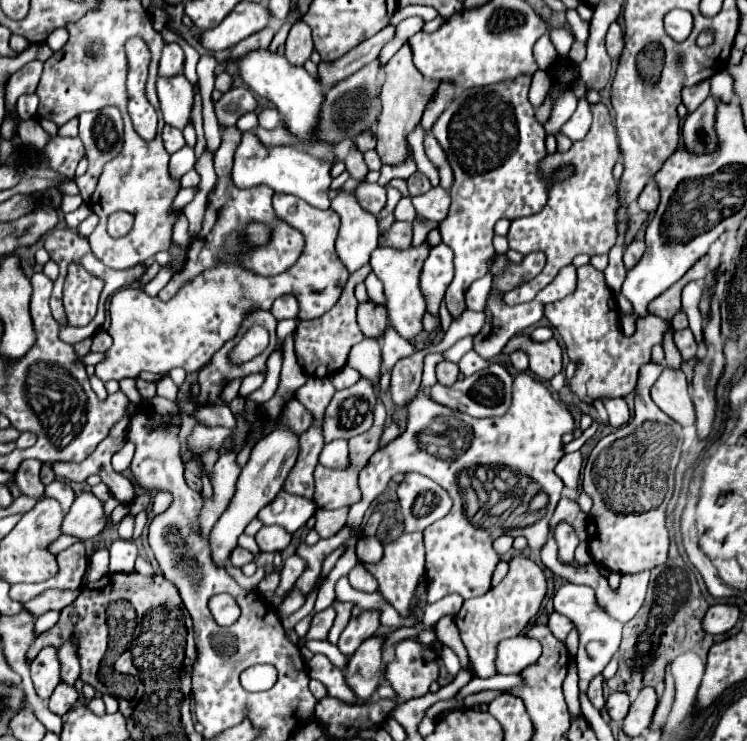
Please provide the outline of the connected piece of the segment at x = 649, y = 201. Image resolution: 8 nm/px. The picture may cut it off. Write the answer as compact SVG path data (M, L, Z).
M650 180L650 182L646 184L646 188L642 190L640 198L638 198L638 206L640 206L640 210L644 210L644 212L652 214L652 212L656 210L658 202L660 202L660 194L658 194L658 186L656 186L656 182L654 182L654 180Z

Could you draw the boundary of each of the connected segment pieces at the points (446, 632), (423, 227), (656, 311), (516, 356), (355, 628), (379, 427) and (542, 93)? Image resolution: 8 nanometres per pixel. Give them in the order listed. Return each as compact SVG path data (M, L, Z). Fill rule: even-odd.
M452 616L440 618L438 624L434 626L434 632L436 632L436 638L438 638L442 644L446 644L448 648L452 648L452 650L456 652L456 656L460 658L462 668L468 670L468 668L470 668L470 658L468 658L468 654L466 654L466 648L464 648L464 644L462 644L460 636L458 636L458 628L456 628L456 624L454 624L454 618L452 618Z
M428 218L416 220L416 222L414 222L414 240L412 240L412 244L414 244L414 246L422 244L422 242L426 240L428 232L434 230L436 226L438 226L438 222L432 222L432 220L428 220Z
M706 254L704 258L700 258L700 262L696 262L696 266L692 266L692 270L688 270L688 274L684 274L684 278L680 278L680 282L676 282L676 286L672 286L672 290L666 290L664 294L660 294L660 298L654 298L648 304L650 316L646 316L640 322L640 330L634 332L634 336L630 336L630 338L624 336L618 326L620 310L618 310L612 290L606 286L604 274L594 270L594 266L590 266L590 264L578 268L576 292L558 302L544 306L544 316L548 318L550 326L554 330L558 330L560 338L564 340L568 358L572 362L576 362L576 374L572 378L572 382L568 382L570 390L580 400L586 400L586 402L594 402L598 398L624 398L626 394L630 394L636 388L640 366L644 366L644 362L650 362L652 346L660 344L662 338L664 338L662 346L666 352L666 366L680 370L682 358L672 342L672 328L670 328L668 320L672 320L672 316L680 310L682 288L692 280L696 280L696 282L704 280L710 272L708 264L710 264L710 256Z
M514 350L514 352L510 354L510 364L512 364L518 372L528 370L528 356L524 354L524 350Z
M362 612L360 618L352 618L344 632L340 634L338 648L342 654L352 656L356 648L370 636L376 634L380 622L378 622L378 612Z
M374 408L374 424L370 430L366 430L360 436L354 436L348 440L350 444L350 460L352 466L364 466L368 458L378 450L380 438L384 432L384 422L386 422L386 410L384 408Z
M538 70L533 75L528 98L535 109L543 103L548 93L550 83L551 81L545 71Z

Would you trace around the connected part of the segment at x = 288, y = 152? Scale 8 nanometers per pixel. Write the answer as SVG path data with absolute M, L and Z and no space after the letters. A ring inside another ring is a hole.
M248 130L242 136L242 142L234 156L232 168L232 182L238 188L252 188L252 186L268 186L274 192L284 192L306 200L316 208L330 208L328 200L328 186L330 178L330 164L316 160L314 156L294 148L294 146L264 146L256 136L256 130Z

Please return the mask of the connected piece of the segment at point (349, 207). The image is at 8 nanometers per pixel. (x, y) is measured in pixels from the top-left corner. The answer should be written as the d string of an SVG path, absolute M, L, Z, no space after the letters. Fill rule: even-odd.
M338 192L332 200L332 210L340 214L340 234L336 240L338 258L344 262L348 272L356 272L368 264L372 250L378 246L378 224L376 216L368 214L352 192Z

